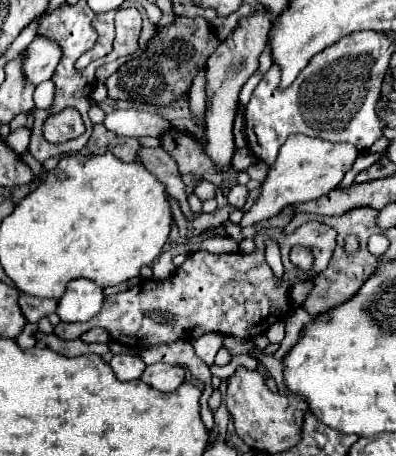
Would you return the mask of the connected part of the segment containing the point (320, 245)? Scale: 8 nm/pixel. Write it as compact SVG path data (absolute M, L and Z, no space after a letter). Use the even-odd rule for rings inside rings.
M309 221L301 225L295 233L286 235L283 229L269 228L255 235L255 253L241 255L241 253L225 253L215 255L207 251L197 251L187 255L185 263L167 279L167 281L153 281L147 279L125 293L117 293L107 297L105 307L99 315L95 315L87 323L65 323L61 321L53 333L61 339L77 339L77 335L93 329L103 327L109 331L113 341L121 341L123 345L137 345L145 349L145 345L169 343L169 341L193 341L203 333L225 333L241 339L253 339L261 335L267 327L277 323L281 317L285 319L289 311L287 291L301 279L309 277L313 271L299 271L289 261L289 249L293 245L309 245L315 265L321 269L327 267L333 251L335 251L335 237L337 233L319 223ZM268 240L275 240L281 247L281 259L285 265L285 275L279 279L271 271L265 259L265 244Z

